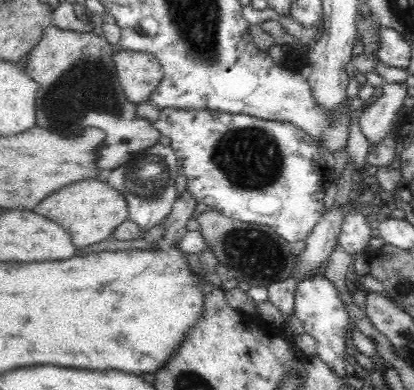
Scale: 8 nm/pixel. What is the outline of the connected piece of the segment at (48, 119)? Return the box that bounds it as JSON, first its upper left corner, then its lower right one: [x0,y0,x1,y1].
[24,25,161,171]

